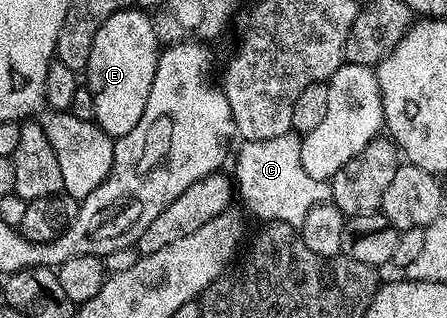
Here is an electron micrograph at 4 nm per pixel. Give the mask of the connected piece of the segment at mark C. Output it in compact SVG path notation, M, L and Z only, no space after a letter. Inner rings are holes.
M288 131L280 138L268 138L264 142L256 142L255 140L247 140L237 145L236 156L238 152L238 161L234 164L234 172L232 171L232 180L236 185L236 192L242 195L244 203L250 207L250 212L254 216L259 216L262 222L284 222L301 226L304 218L308 215L308 210L312 210L312 206L324 204L330 200L330 185L327 181L312 178L312 174L308 174L308 170L304 170L304 162L302 161L302 142L301 139L293 131Z

